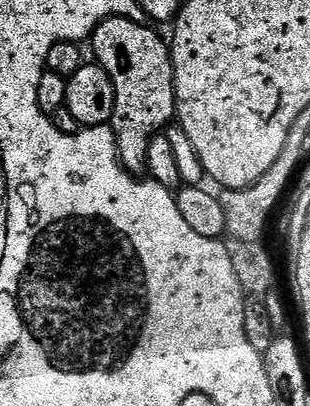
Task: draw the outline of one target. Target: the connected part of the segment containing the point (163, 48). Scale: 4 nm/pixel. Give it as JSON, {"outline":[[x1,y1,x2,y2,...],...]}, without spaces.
{"outline":[[111,17,92,32,90,46,96,52,95,64,100,65,110,75,116,92,114,115,110,122,110,132,116,136,116,150,125,173,144,175,148,171,148,152,150,143,161,136,173,124,176,117,176,84,172,69,172,50,169,42,164,41,151,29,153,26,139,25,139,20,131,17]]}

